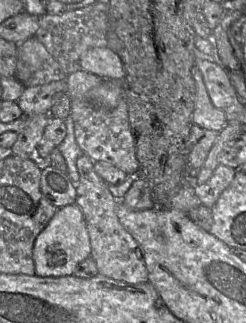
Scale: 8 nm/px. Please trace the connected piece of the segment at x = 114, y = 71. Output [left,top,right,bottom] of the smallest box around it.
[80,47,125,81]

